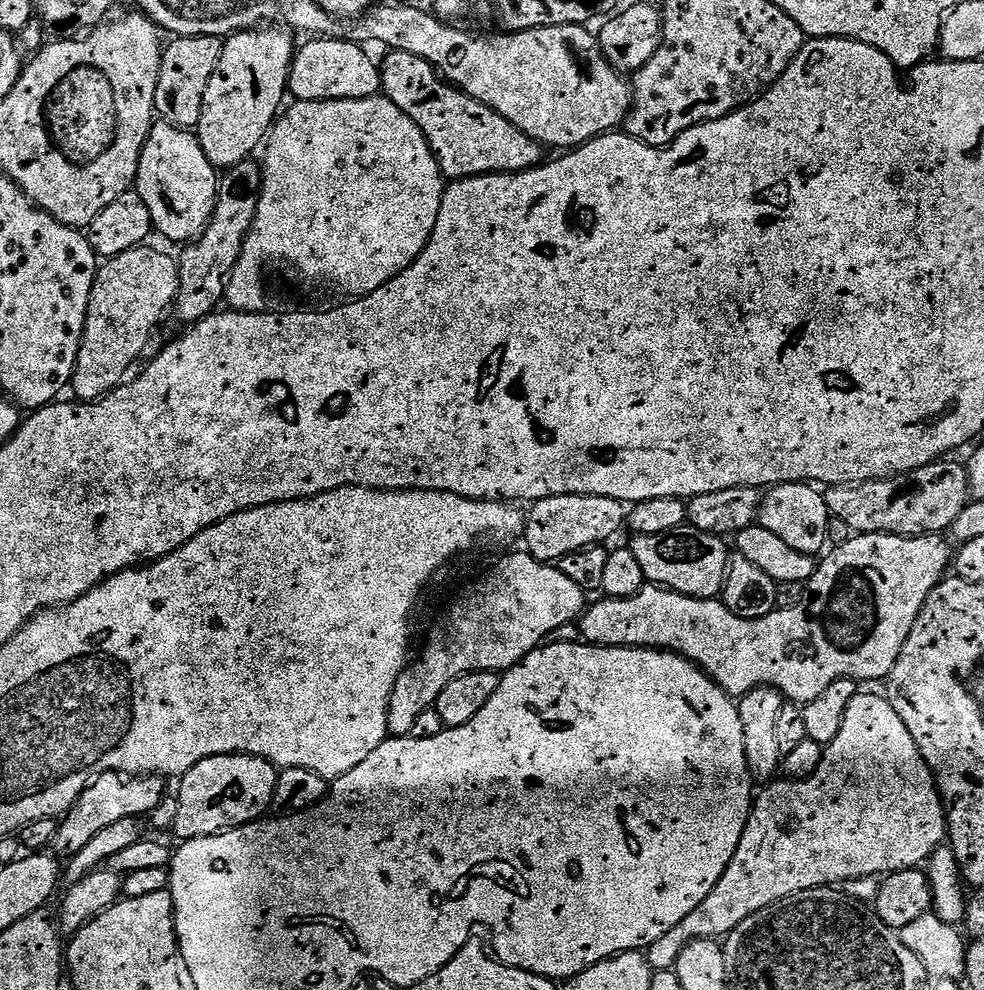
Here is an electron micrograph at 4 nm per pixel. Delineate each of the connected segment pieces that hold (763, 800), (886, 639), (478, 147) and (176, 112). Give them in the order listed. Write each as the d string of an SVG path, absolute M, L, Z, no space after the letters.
M857 691L854 702L850 702L850 706L846 706L846 718L842 718L842 730L838 730L838 738L834 738L834 742L827 744L824 749L824 757L818 770L814 770L814 774L809 776L780 779L773 779L767 786L761 787L764 788L761 792L759 789L748 819L748 825L742 834L742 842L738 842L738 850L734 850L734 858L730 858L730 866L726 866L726 874L722 874L718 886L714 886L714 890L710 890L706 902L702 902L702 906L698 906L698 910L694 910L694 914L686 914L686 918L682 918L682 922L678 922L678 926L674 926L674 930L670 930L670 934L662 934L662 938L658 938L658 942L654 942L646 949L648 963L652 965L653 969L675 969L676 960L687 944L694 940L727 937L729 932L734 931L742 922L746 922L746 918L750 918L750 914L778 902L790 894L798 894L802 890L840 886L845 882L859 882L865 880L867 876L880 878L890 872L901 872L903 868L920 868L925 862L931 860L933 854L945 843L948 834L946 805L940 795L936 778L932 775L932 767L922 758L910 730L906 730L906 722L902 722L902 718L898 718L898 710L894 710L887 695L875 696L872 692Z
M861 532L852 535L845 544L837 544L817 563L814 574L808 579L808 583L804 590L804 597L798 603L789 608L777 607L775 612L771 612L766 618L758 618L757 620L747 620L746 618L738 618L738 614L734 614L719 599L699 600L693 596L683 596L677 592L672 592L669 588L659 586L645 586L641 588L638 594L634 594L630 598L600 598L597 604L589 603L584 609L584 615L578 621L578 629L585 641L589 644L600 644L603 648L654 648L669 652L679 652L685 656L687 660L692 661L696 667L701 668L703 672L715 680L717 686L723 692L728 693L733 698L739 698L751 688L769 688L780 689L791 703L798 705L806 705L814 698L818 698L818 694L822 694L822 690L826 690L826 686L830 686L830 682L834 682L843 676L850 676L857 682L863 680L880 680L883 681L894 670L898 654L902 654L902 646L906 646L906 638L910 638L910 630L914 626L914 622L918 618L918 614L922 610L922 606L926 602L926 598L936 589L936 585L945 579L947 570L954 560L953 549L948 549L949 541L940 534L929 534L926 536L895 536L889 532Z
M389 51L387 55L384 64L382 60L379 65L383 95L393 100L398 110L407 114L422 130L440 164L440 171L449 181L465 180L468 176L489 176L491 172L524 172L527 168L537 167L545 159L545 149L539 141L518 130L514 122L502 118L502 114L495 112L493 108L487 108L482 102L470 98L459 88L447 83L430 62L409 52Z
M176 36L173 41L164 48L164 58L160 63L156 110L159 119L192 130L202 118L206 86L210 86L210 78L216 73L222 58L224 40L219 36Z

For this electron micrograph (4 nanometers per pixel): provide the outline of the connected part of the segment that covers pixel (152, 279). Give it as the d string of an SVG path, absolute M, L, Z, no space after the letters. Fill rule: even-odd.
M148 247L131 248L99 265L94 290L90 294L86 330L70 385L71 391L76 391L77 401L99 400L113 391L133 371L132 363L143 354L164 312L173 311L178 291L177 277L160 276L160 252Z

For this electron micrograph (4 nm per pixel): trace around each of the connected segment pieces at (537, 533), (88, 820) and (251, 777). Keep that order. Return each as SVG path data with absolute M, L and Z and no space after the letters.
M551 496L535 501L527 509L522 540L534 558L545 562L558 562L566 554L588 548L591 544L604 544L626 524L626 505L623 500L605 496Z
M107 772L89 784L74 802L74 806L65 813L57 825L52 848L55 853L66 853L66 856L76 853L86 846L94 835L120 821L144 818L147 812L152 812L164 800L165 777L159 774L141 774L130 776L118 772Z
M245 752L202 758L202 762L198 762L198 766L191 768L179 781L180 809L172 824L177 841L213 836L261 819L267 813L264 811L272 808L277 775L278 769L271 761Z

